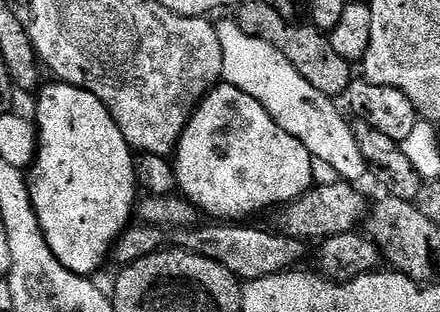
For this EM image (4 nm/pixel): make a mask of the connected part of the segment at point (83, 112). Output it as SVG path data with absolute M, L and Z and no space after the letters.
M52 83L56 85L45 84L39 90L36 97L36 131L38 134L38 144L36 147L35 161L32 162L30 172L27 174L28 190L30 191L30 199L34 211L38 215L38 223L42 235L46 239L46 243L50 247L52 254L58 259L58 263L62 263L64 269L69 269L71 273L76 273L79 277L91 278L92 273L96 273L104 265L104 259L112 252L112 246L116 239L125 229L127 229L134 217L134 210L138 205L138 186L136 183L136 163L134 160L133 150L128 148L126 139L122 135L122 131L118 131L118 127L114 123L114 119L110 115L110 111L106 111L106 107L94 95L90 95L84 89L79 89L73 85L63 83Z

